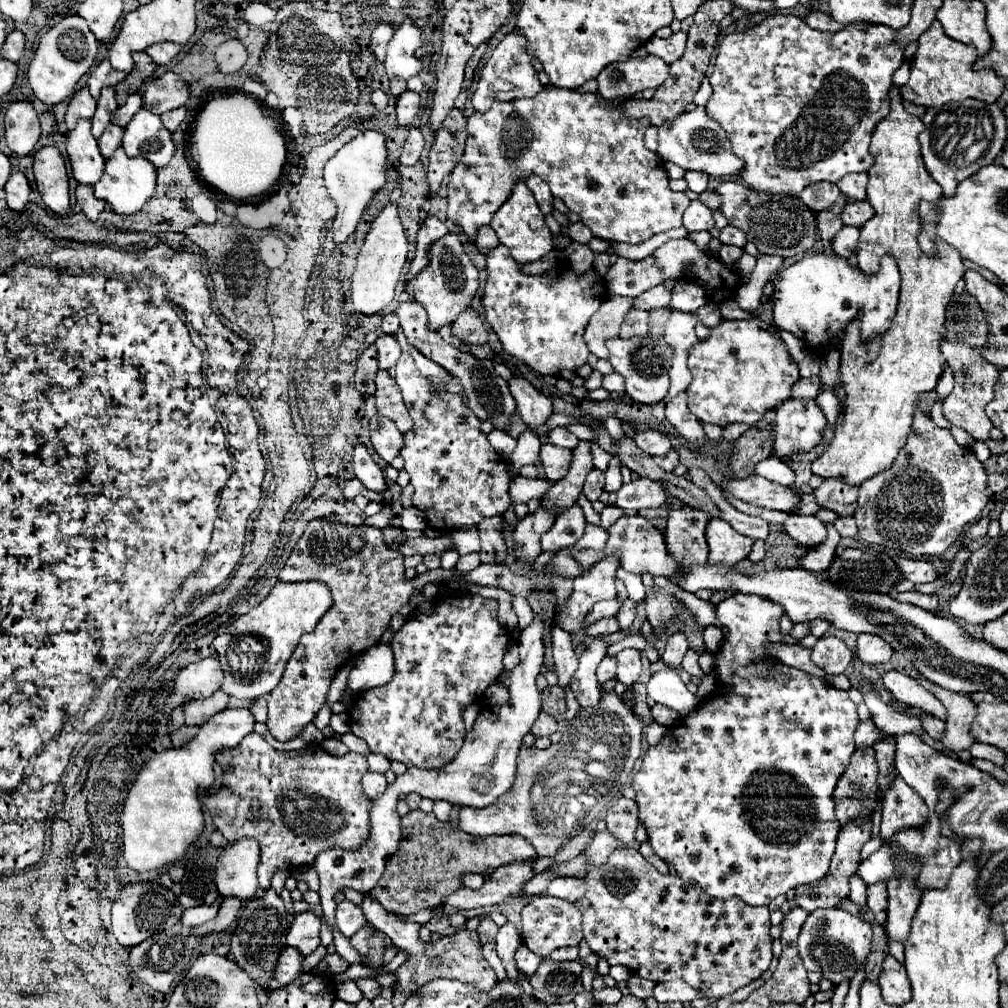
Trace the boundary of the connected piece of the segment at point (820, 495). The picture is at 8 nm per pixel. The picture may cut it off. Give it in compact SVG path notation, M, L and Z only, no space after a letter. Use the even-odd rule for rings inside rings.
M825 479L819 489L815 489L815 499L821 507L833 509L837 515L853 515L857 507L857 487L845 483L843 479Z

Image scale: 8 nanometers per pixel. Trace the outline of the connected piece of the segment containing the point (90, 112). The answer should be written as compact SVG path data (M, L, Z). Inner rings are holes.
M83 87L81 91L77 91L69 103L69 109L65 113L65 123L69 129L73 129L77 125L79 119L91 119L95 115L95 99L89 95L89 89Z

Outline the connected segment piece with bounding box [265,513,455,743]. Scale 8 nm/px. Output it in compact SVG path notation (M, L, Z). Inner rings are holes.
M355 513L329 515L307 525L305 533L293 547L291 557L279 573L281 581L309 581L321 579L333 593L333 607L317 623L315 631L301 637L293 657L289 659L281 683L265 695L269 703L267 727L271 735L281 741L293 741L313 721L323 707L327 689L344 659L359 656L379 643L391 617L411 599L415 591L423 591L427 583L445 583L455 579L453 569L435 569L413 579L405 577L403 553L393 551L383 541L383 531L371 527Z

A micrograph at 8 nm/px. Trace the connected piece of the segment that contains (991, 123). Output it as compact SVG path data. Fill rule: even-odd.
M965 99L947 103L941 109L929 107L923 115L925 131L919 135L921 155L931 177L943 187L945 195L953 195L955 187L977 169L993 163L1007 139L1007 117L995 103Z

